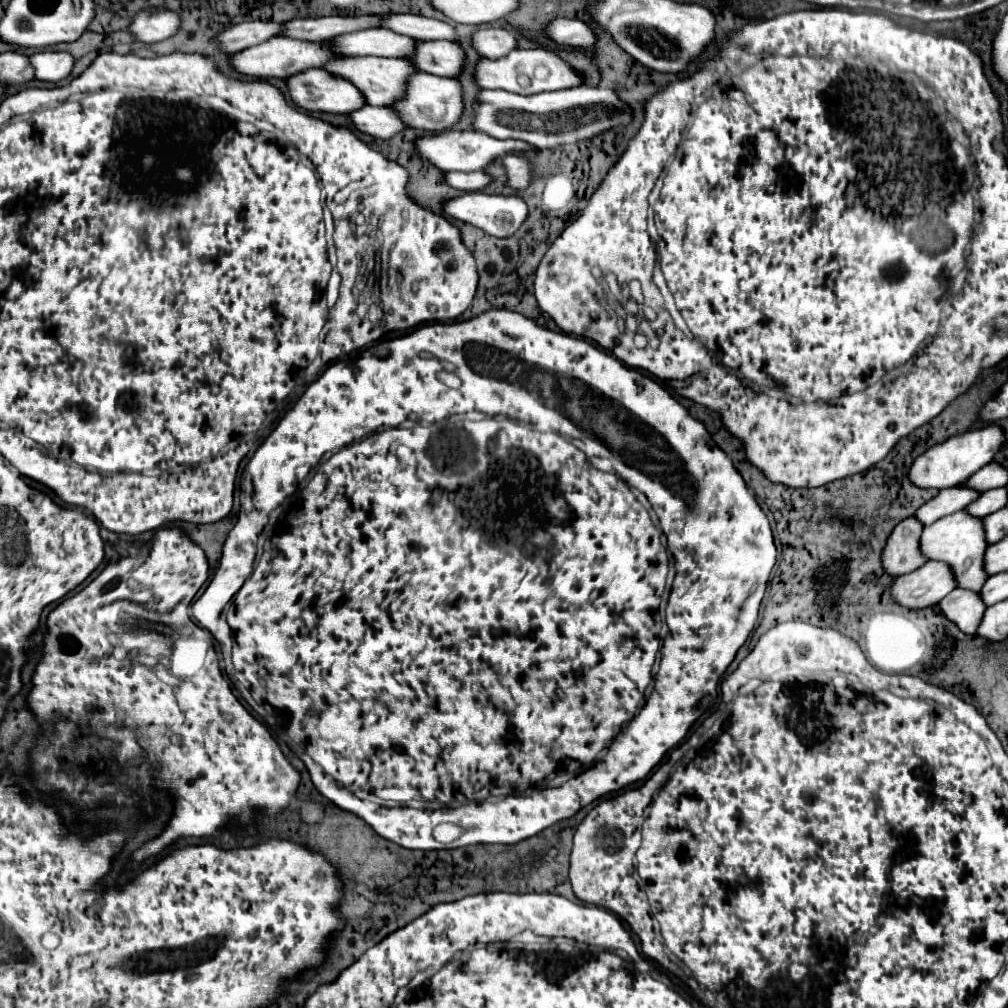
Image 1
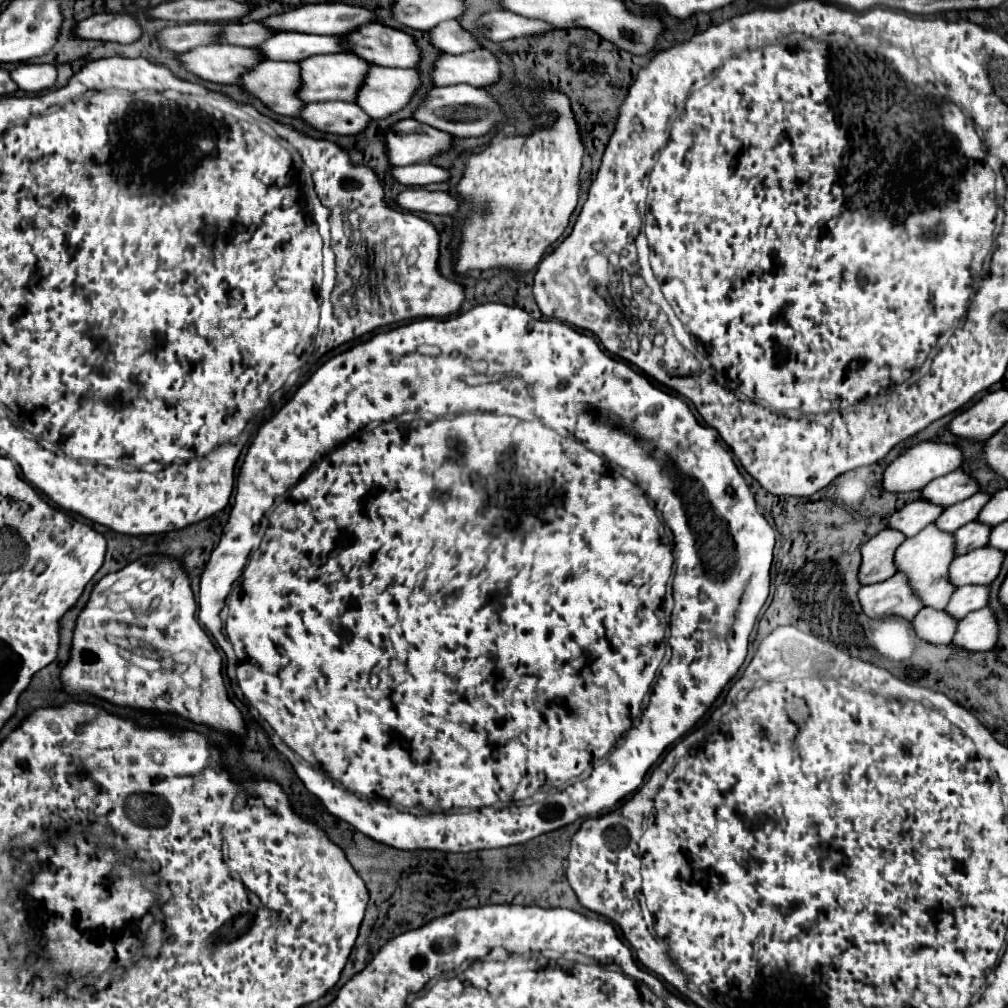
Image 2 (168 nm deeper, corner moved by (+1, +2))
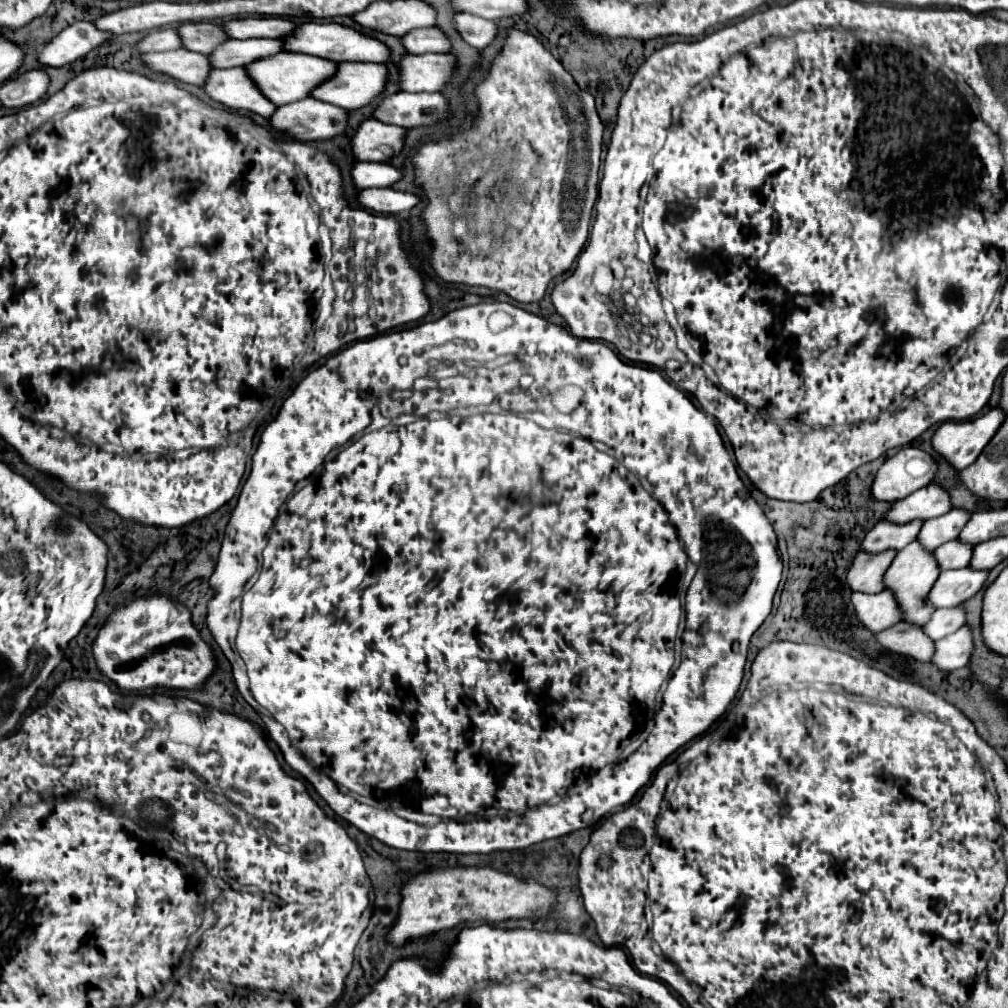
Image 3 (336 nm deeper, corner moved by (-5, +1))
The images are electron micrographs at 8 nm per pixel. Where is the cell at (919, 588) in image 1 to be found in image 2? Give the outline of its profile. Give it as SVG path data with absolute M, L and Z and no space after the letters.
M901 572L879 584L863 586L859 590L859 602L869 618L885 618L895 614L913 620L915 612L923 608L923 604L919 604L919 596L911 592L911 584L907 584L907 578Z

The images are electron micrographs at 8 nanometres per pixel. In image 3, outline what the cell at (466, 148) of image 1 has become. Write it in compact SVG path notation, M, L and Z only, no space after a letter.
M367 119L351 137L353 157L357 161L387 161L401 151L403 137L405 129Z

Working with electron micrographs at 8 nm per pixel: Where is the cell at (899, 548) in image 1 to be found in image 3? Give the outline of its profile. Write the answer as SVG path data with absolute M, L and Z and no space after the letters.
M883 551L877 555L857 553L849 571L847 585L859 593L879 593L883 591L883 573L891 565L895 551Z

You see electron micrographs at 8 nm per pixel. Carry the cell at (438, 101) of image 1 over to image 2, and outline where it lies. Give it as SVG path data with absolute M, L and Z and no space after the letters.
M375 66L365 76L365 84L357 94L357 104L375 120L387 118L403 110L419 88L421 76L417 70Z

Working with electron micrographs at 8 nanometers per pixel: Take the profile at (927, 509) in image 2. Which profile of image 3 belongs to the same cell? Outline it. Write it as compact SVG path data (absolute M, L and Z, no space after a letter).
M879 521L863 539L861 543L861 551L865 553L883 553L887 549L895 549L901 551L905 545L909 545L919 529L921 529L923 521L911 521L905 525L895 525L889 521Z

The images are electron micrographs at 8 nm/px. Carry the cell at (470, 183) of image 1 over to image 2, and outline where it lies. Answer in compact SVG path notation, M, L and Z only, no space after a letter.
M413 164L413 166L393 166L391 176L401 182L401 184L411 184L411 186L427 186L427 184L437 184L437 182L447 182L451 178L451 172L433 166L433 164Z

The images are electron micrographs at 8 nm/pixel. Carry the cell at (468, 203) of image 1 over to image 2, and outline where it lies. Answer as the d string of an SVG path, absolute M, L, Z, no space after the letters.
M405 190L397 196L401 208L411 212L429 212L429 214L455 214L461 206L459 198L453 198L447 192L429 192L429 190Z

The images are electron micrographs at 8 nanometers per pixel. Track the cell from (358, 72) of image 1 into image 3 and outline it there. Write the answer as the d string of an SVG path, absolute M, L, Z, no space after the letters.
M275 53L273 57L265 57L265 61L251 61L245 71L247 75L255 81L257 89L273 101L273 105L285 105L293 101L301 101L309 97L309 93L325 79L329 79L335 73L337 65L333 61L313 57L313 55L303 55L303 53Z

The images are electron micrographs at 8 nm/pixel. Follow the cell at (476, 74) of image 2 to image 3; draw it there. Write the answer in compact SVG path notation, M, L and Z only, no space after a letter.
M451 53L403 55L399 59L399 89L409 93L441 91L453 75L455 57Z

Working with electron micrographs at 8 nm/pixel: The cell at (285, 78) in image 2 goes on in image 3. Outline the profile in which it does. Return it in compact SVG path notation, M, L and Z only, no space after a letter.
M243 67L237 69L213 69L209 79L203 83L203 91L213 101L233 111L251 111L261 117L269 117L275 105L261 97L255 83L245 75Z

